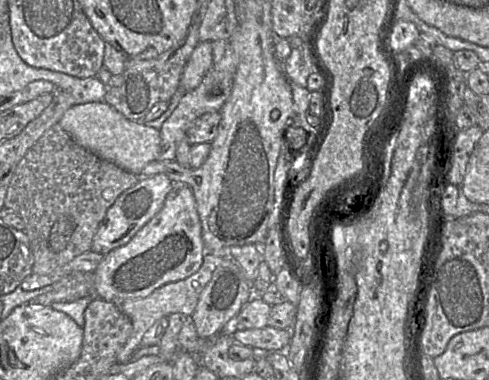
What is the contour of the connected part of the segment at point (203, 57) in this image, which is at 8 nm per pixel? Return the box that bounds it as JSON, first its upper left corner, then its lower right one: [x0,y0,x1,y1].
[180,42,213,91]

